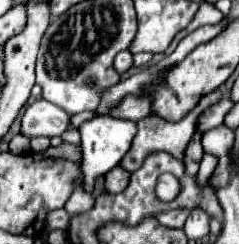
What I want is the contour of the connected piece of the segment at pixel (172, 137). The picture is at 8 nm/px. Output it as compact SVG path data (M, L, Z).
M207 97L201 99L201 103L189 113L189 117L185 117L177 123L167 123L153 115L137 121L137 133L135 133L135 139L127 153L135 153L141 149L151 149L151 151L163 149L163 151L171 151L173 157L177 157L179 161L185 161L185 149L187 149L191 135L195 133L197 115L209 105L211 105L211 99L207 99Z

